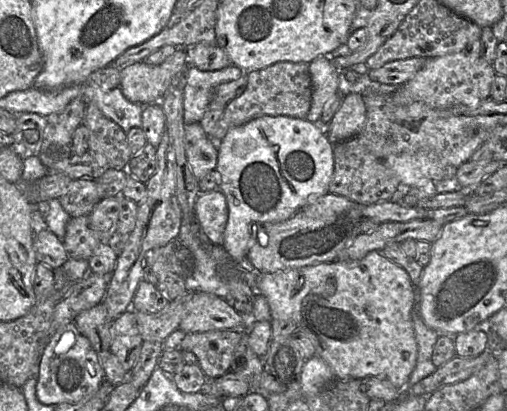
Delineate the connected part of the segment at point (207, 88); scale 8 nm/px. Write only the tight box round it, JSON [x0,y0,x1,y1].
[184,64,245,123]

